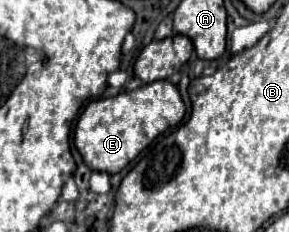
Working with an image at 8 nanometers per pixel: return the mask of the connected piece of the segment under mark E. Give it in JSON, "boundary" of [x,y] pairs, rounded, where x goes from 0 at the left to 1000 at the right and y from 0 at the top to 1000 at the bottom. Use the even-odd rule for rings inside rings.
{"boundary":[[[581,345],[498,362],[457,397],[311,440],[256,552],[256,629],[311,733],[401,750],[450,707],[540,586],[602,552],[644,491],[616,379]]]}

